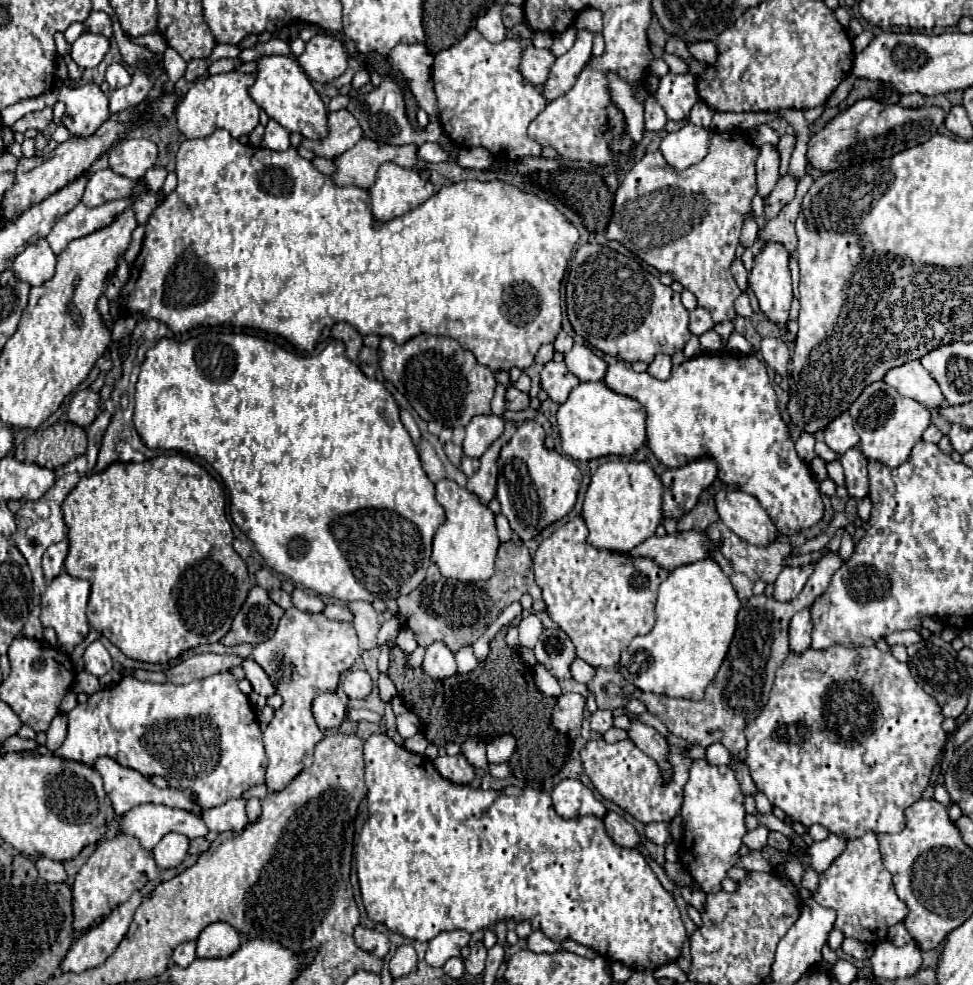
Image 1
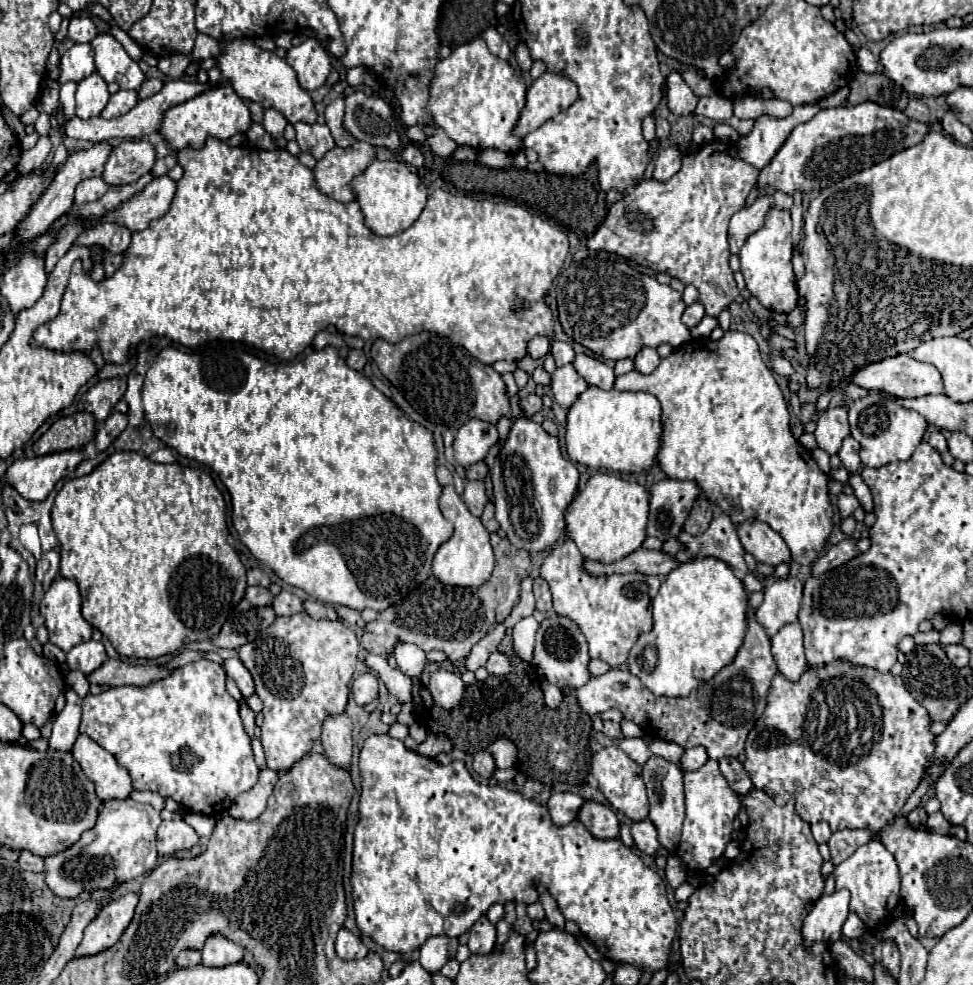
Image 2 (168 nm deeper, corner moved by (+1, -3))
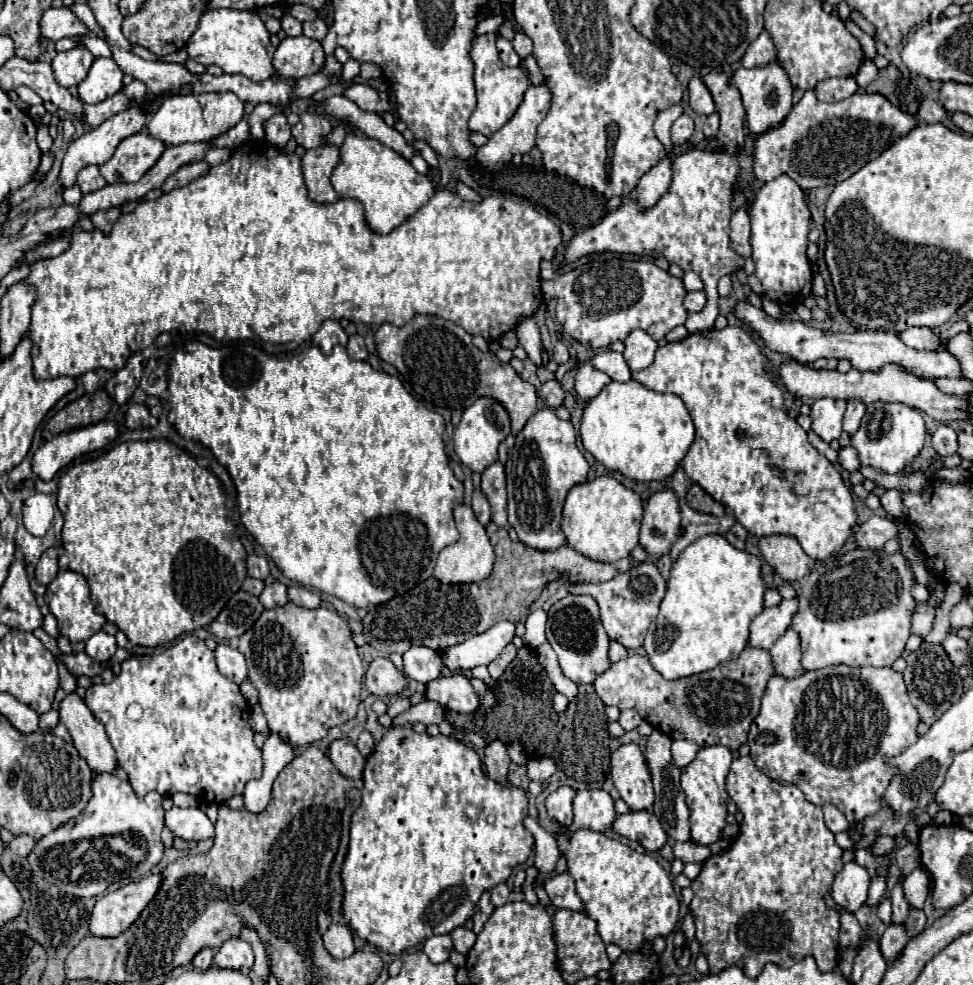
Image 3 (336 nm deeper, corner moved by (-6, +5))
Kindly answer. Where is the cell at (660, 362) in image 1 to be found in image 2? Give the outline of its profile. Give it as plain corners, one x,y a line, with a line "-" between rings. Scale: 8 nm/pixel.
641,348
641,352
633,358
635,370
641,374
651,374
659,362
661,362
661,358
655,348

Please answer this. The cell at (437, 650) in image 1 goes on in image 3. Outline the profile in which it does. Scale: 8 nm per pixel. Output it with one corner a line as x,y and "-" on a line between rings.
458,672
444,674
444,676
428,682
426,698
436,700
440,706
460,712
460,714
474,712
480,706
480,698
472,690
470,680

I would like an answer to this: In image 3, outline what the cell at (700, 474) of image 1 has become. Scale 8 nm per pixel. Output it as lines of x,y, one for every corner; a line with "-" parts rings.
660,490
648,498
640,530
640,544
654,560
666,554
678,538
680,520
680,504
674,490

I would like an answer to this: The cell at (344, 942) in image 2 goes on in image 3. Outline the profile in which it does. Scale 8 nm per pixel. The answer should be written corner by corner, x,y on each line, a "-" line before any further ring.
332,924
332,928
324,934
324,946
332,958
348,958
356,952
352,930
348,930
344,924

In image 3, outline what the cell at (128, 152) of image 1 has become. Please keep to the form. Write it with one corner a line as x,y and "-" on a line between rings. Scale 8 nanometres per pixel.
138,132
122,140
114,152
114,156
100,166
100,174
108,184
116,182
136,182
140,180
152,164
164,152
164,142
152,138
150,134

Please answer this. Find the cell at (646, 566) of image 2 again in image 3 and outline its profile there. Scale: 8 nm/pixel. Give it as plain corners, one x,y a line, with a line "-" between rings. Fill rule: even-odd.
494,522
486,526
486,532
496,550
494,572
486,580
474,584
442,584
436,578
428,578
410,592
394,596
392,600
370,608
370,612
362,620
364,638
368,640
368,644
386,654
404,654
410,644
444,650
452,644
460,644
474,634
486,632
496,622
520,620
528,614
526,604
544,588
546,582
554,580
560,574
574,574
574,580
584,582
606,582
618,572
634,568
630,556
614,564
604,564
578,554
568,544
560,546
558,550
534,550
522,542
512,542
508,532
-
520,592
524,592
524,598
520,598

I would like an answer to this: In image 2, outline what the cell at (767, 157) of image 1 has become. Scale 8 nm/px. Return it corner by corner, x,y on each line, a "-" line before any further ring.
809,104
805,114
795,112
787,118
773,118
769,114
761,114
759,118
755,118
751,132
739,138
739,144
737,144
739,156
745,162
749,162
761,170
777,154
777,148
781,148
781,144
787,140
789,132
799,122
811,120
819,110
821,110
819,104

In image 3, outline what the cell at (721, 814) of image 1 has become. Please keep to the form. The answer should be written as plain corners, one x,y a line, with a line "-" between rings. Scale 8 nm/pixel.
708,746
696,754
692,764
682,768
682,788
686,792
686,800
690,806
690,828
692,828
692,842
700,846
710,846
722,838
722,830
728,824
726,804
730,800
726,792
726,776
730,772
732,754
724,746

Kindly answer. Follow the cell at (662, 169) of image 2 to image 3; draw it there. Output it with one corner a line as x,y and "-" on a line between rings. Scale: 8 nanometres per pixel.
670,156
662,158
650,172
646,172
638,186
636,186
636,196
640,200
642,208
650,208
656,204
656,200
668,192
668,186
672,182
672,160

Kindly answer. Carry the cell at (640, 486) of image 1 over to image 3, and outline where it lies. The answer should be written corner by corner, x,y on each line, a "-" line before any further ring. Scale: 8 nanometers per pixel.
604,474
592,482
578,484
568,492
560,526
566,534
566,542
576,548
576,552
592,560
616,562
628,556
638,546
642,516
644,502
640,494
626,488
610,474

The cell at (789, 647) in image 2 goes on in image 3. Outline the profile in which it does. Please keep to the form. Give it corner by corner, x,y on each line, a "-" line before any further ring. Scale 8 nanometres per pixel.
788,628
776,640
776,644
770,648
770,654
772,654
772,660
774,660
776,674
786,676
786,678
796,678
796,676
804,674
804,668
800,664
802,646
800,646
800,636
798,636
796,630

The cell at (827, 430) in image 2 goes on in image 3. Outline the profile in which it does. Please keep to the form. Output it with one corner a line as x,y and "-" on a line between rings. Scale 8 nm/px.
820,398
812,406
812,430
824,440
838,440
842,434
842,418
846,412
846,400

